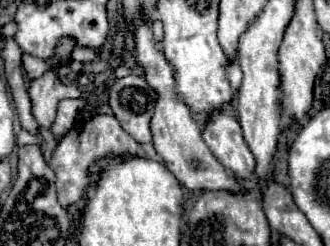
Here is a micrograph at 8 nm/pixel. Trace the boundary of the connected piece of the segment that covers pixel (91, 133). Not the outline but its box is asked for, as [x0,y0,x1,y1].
[47,115,139,207]

